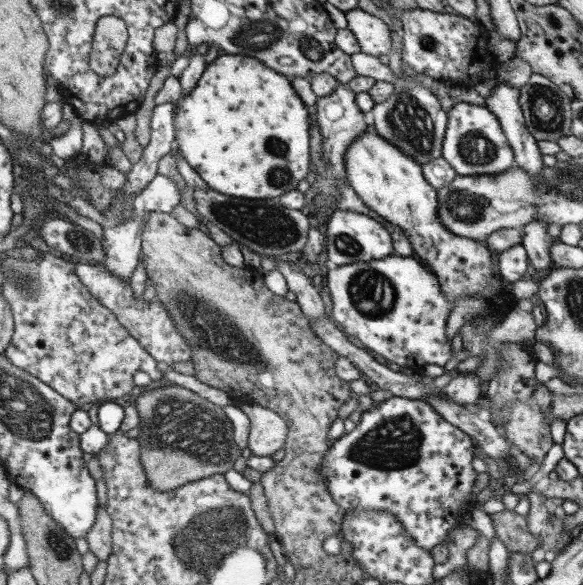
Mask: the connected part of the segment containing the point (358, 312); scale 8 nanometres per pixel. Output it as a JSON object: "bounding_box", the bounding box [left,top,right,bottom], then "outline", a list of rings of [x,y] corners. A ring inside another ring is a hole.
{"bounding_box":[323,253,452,367],"outline":[[[393,253],[377,261],[356,262],[323,270],[323,277],[328,288],[333,320],[341,325],[347,336],[357,339],[367,351],[376,353],[376,358],[401,367],[423,367],[427,363],[443,367],[452,357],[451,339],[445,337],[447,316],[450,313],[447,298],[441,294],[435,275],[415,256],[403,257]]]}

